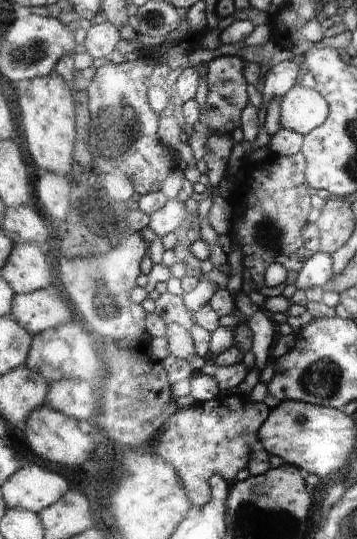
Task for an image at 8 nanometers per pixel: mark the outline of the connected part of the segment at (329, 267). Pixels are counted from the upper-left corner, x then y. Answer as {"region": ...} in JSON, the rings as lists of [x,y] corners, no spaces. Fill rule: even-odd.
{"region":[[[319,252],[309,259],[296,281],[296,287],[309,292],[320,286],[324,288],[334,277],[333,256],[330,253]]]}

